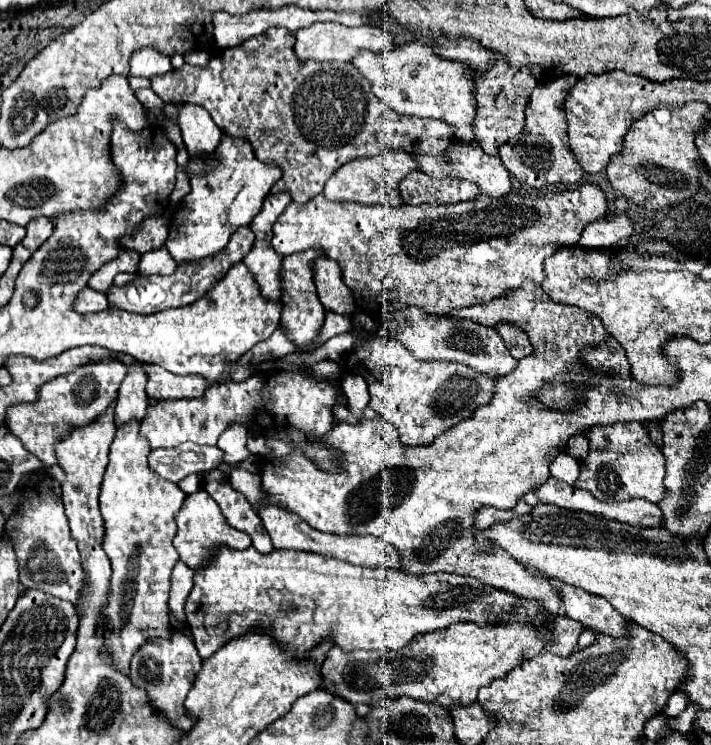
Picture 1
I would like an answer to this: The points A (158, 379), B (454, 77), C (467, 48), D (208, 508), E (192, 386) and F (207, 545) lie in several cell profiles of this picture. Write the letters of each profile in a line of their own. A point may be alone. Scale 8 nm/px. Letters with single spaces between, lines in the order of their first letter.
A E
B
C
D F

